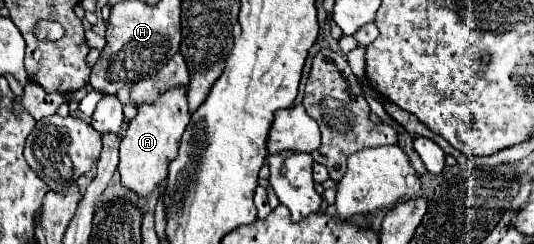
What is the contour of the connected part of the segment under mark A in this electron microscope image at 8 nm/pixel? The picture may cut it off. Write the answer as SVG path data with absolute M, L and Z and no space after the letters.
M170 88L160 94L152 104L140 104L138 114L130 120L128 130L120 142L120 164L118 172L122 176L122 184L140 196L148 196L156 186L166 180L166 168L170 160L178 154L178 144L186 124L190 120L186 88Z

